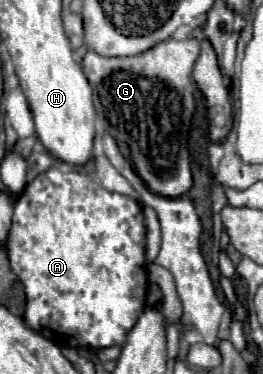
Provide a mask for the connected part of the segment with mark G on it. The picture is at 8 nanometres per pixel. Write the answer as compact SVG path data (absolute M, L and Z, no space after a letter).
M166 40L156 44L154 48L128 58L106 58L96 54L94 50L88 50L82 66L84 74L92 84L94 94L94 108L104 122L104 130L114 136L116 140L122 140L130 148L130 156L134 162L134 168L138 176L152 188L152 192L168 198L182 196L192 186L192 174L190 174L190 156L188 156L188 126L194 112L194 82L192 82L192 68L200 56L200 42L198 40Z

